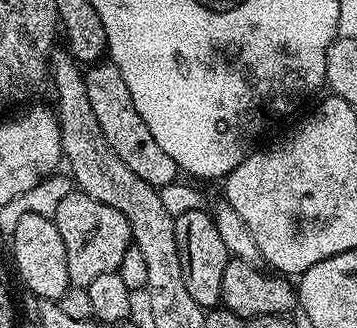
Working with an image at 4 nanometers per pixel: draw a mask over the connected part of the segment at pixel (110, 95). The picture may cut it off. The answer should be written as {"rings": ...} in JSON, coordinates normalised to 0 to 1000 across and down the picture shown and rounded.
{"rings":[[[272,189],[235,220],[241,250],[241,293],[252,299],[252,323],[263,351],[275,357],[275,384],[286,384],[286,409],[297,409],[297,433],[308,433],[308,457],[398,543],[420,567],[445,579],[468,561],[485,561],[499,549],[499,515],[487,482],[476,482],[431,433],[431,409],[420,409],[409,372],[398,372],[398,348],[375,335],[375,299],[364,299],[364,274],[331,213],[331,201],[311,189]]]}

